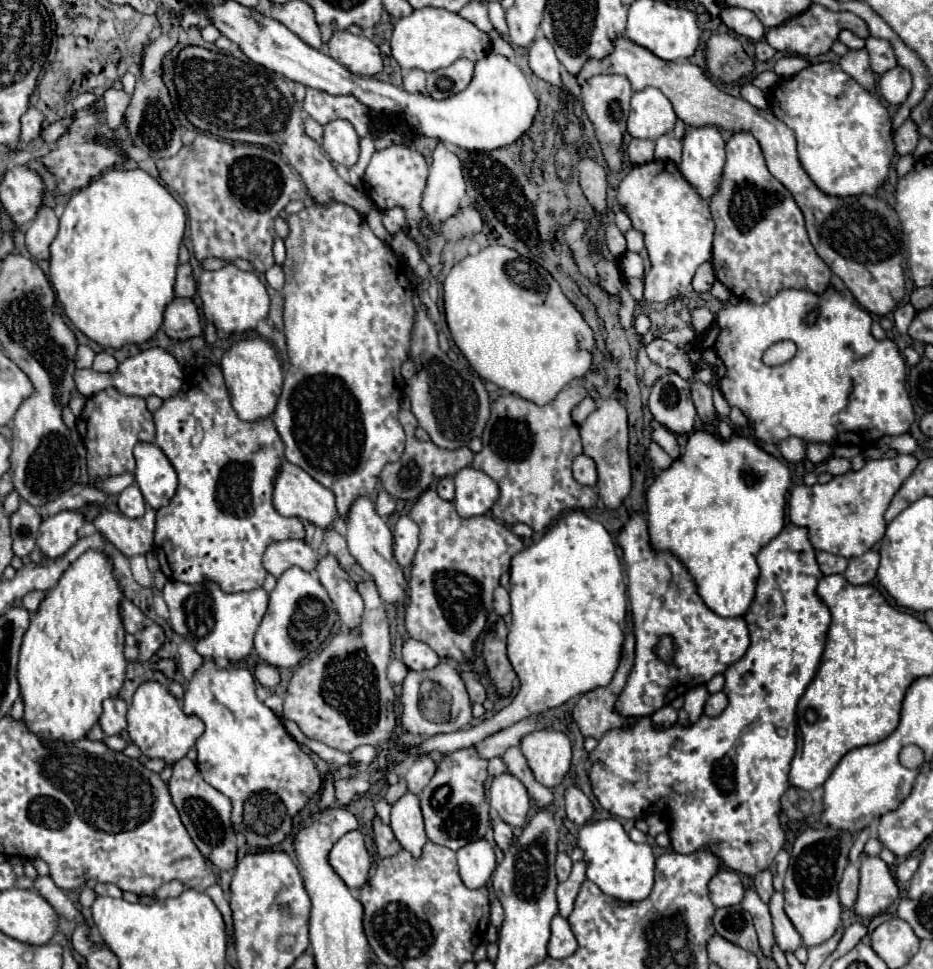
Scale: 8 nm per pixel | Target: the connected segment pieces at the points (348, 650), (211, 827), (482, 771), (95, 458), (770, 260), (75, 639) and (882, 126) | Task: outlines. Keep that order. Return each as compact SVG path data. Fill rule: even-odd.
M373 580L359 582L357 590L365 602L365 614L361 626L357 630L337 634L333 640L326 642L319 650L311 652L300 662L289 682L285 706L283 706L283 716L293 720L297 726L301 724L299 728L307 738L323 742L341 752L351 752L361 744L379 746L381 742L389 740L395 726L395 716L391 710L395 692L387 680L387 666L391 662L391 636L389 636L385 604Z
M189 758L179 760L177 764L173 764L173 774L171 780L167 782L169 786L169 794L173 798L173 804L181 816L183 826L187 828L191 840L197 844L197 848L203 852L203 856L207 860L211 860L217 868L227 870L235 866L237 860L237 846L235 846L235 832L231 828L231 804L229 798L223 796L221 792L217 792L213 786L209 786L203 776L199 774L195 762L191 762ZM219 816L221 816L221 826L219 826Z
M475 748L451 752L441 760L435 776L419 796L427 838L431 842L447 846L451 850L459 850L469 842L487 836L491 828L491 810L485 794L485 780L489 778L487 764L489 762L481 758Z
M105 388L87 398L87 404L77 418L77 432L87 448L87 470L91 478L107 478L135 472L133 448L139 442L153 442L155 428L147 404L139 396L125 396L117 388Z
M747 132L733 134L727 142L727 162L723 168L719 192L711 198L711 216L715 220L713 268L717 280L723 282L739 300L761 304L771 300L783 288L809 290L815 294L821 294L829 288L831 270L811 246L799 206L795 204L791 192L777 178L771 176L761 154L759 142Z
M87 550L85 554L81 554L61 576L61 580L57 582L57 586L53 590L47 592L45 600L41 602L39 610L31 616L31 626L23 636L23 644L21 644L21 654L19 654L19 666L17 666L17 680L19 680L19 688L21 688L21 698L23 698L23 706L25 706L25 716L23 722L27 726L27 730L35 736L39 736L45 742L75 742L87 736L87 732L93 728L93 724L97 724L101 712L103 712L103 700L107 698L115 698L123 686L125 680L125 668L127 668L127 660L123 656L123 624L119 618L119 602L123 600L123 594L113 578L113 566L111 560L95 550Z
M817 62L809 68L803 68L789 80L781 80L775 88L769 110L795 132L799 162L823 194L839 198L861 194L873 196L877 188L881 188L887 180L891 160L895 156L889 114L885 106L875 96L871 96L871 92L859 86L851 76L847 76L839 64Z

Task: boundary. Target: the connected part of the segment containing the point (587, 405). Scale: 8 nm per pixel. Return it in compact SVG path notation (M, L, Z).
M585 396L585 398L573 408L573 412L571 412L573 422L575 422L575 424L581 424L593 410L595 410L595 400L593 400L591 396Z

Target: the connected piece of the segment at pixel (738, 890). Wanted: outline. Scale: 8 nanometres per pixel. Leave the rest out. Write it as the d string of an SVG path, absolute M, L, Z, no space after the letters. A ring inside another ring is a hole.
M723 868L723 870L719 870L711 878L711 882L709 882L709 894L711 894L713 904L717 908L723 908L723 906L741 904L745 888L743 888L743 882L741 882L737 872Z

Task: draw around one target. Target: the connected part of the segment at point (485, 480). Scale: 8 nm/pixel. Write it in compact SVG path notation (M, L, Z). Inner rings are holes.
M471 466L455 474L455 488L453 504L465 518L487 514L497 500L497 484L485 472Z

